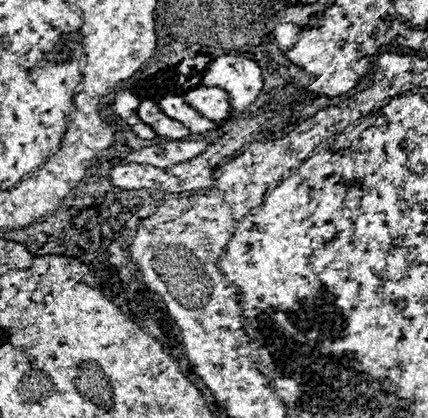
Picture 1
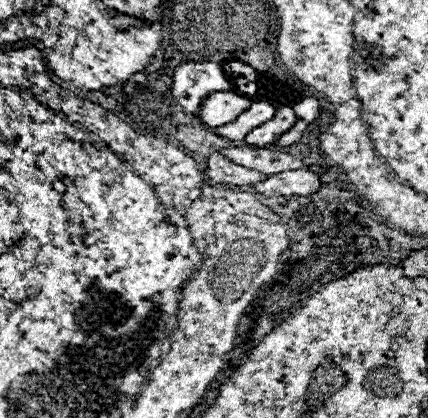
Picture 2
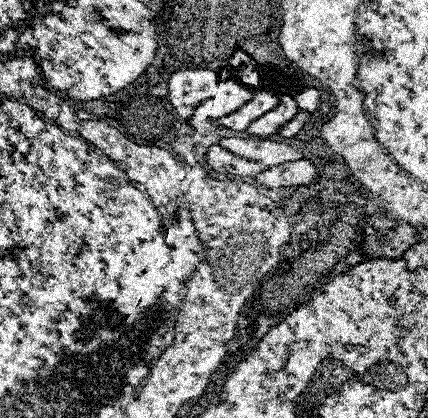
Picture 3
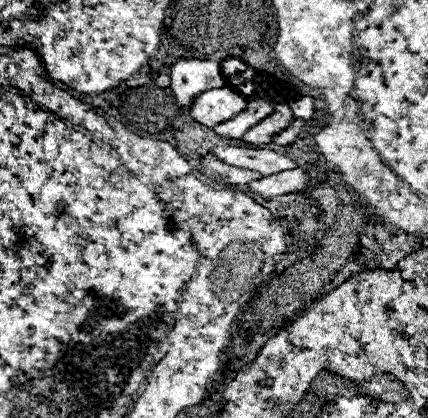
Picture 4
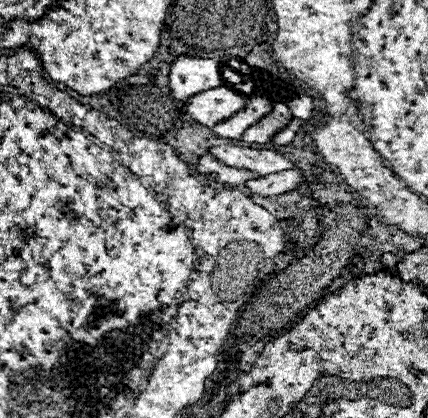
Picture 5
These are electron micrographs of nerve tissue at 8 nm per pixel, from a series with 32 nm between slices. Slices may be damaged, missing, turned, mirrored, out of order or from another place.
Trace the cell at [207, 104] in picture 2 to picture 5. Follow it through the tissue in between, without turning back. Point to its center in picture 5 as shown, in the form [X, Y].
[210, 107]

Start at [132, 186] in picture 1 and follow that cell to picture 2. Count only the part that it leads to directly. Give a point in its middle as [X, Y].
[300, 182]

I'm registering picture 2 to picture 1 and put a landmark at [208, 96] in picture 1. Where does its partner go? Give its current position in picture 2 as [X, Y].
[227, 103]

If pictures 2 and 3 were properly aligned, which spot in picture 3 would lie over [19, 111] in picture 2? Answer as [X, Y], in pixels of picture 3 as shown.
[16, 120]

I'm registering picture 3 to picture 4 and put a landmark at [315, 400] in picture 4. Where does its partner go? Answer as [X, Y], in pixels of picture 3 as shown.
[318, 391]

